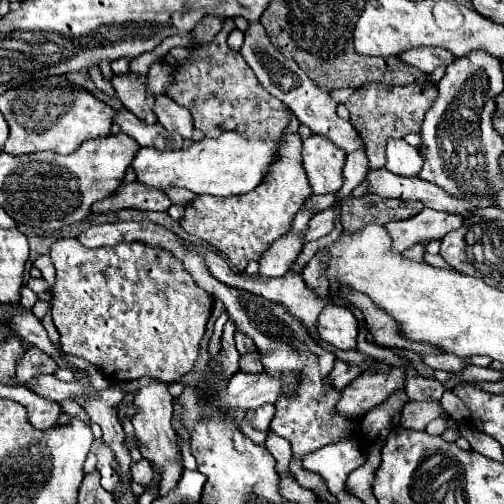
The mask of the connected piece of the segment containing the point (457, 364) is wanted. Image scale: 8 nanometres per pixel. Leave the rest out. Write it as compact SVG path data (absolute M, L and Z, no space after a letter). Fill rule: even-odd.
M421 354L421 358L427 366L445 372L457 372L467 366L467 362L463 358L455 358L455 354Z

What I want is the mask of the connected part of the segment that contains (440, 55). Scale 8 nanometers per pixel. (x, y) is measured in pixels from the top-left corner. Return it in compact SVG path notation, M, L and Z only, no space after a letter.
M413 48L413 50L407 50L407 54L401 54L399 58L405 64L417 66L425 74L431 74L435 68L443 64L451 64L455 60L455 56L443 48Z

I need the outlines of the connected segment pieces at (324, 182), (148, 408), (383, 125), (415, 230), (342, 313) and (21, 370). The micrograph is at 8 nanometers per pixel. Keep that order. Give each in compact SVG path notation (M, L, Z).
M317 134L303 140L303 170L313 194L335 194L343 186L345 154Z
M153 382L147 388L141 388L135 396L135 406L141 410L135 418L133 418L133 426L135 426L135 436L143 442L143 446L147 446L147 450L143 450L143 458L147 458L151 462L151 466L155 466L159 470L159 496L167 496L179 482L181 474L183 474L183 458L179 452L179 444L177 444L177 436L175 430L171 428L171 414L173 414L173 396L167 392L167 384L165 382Z
M427 82L425 86L409 84L409 86L383 86L383 84L369 84L353 92L353 110L351 110L351 124L365 140L369 168L379 170L385 168L385 144L389 138L403 138L411 132L419 132L425 112L431 108L431 102L437 98L435 84Z
M425 208L415 218L389 222L385 226L385 230L393 240L391 250L403 252L405 248L409 248L413 244L429 244L431 240L439 240L447 232L459 228L461 224L463 224L461 216Z
M327 304L317 322L319 336L341 350L351 350L357 346L357 320L351 310Z
M29 348L23 354L23 358L19 358L15 366L15 376L19 378L19 382L27 382L37 374L49 374L55 370L57 370L57 364L51 356L43 354L39 348Z

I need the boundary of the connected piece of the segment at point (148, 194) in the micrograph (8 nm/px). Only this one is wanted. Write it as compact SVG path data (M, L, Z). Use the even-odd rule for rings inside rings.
M139 182L119 186L119 192L103 198L93 206L93 212L109 212L109 210L123 210L123 208L137 208L137 210L159 210L167 212L171 200L165 192L147 188Z

